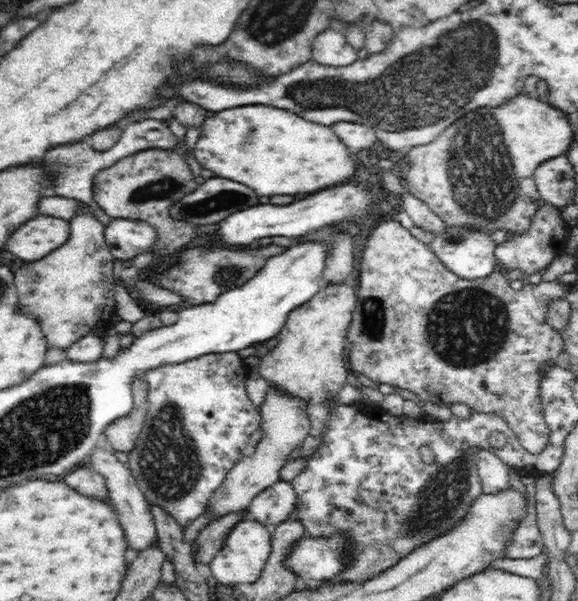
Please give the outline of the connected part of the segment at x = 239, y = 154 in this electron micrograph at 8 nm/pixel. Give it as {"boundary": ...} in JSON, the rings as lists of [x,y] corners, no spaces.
{"boundary":[[[262,104],[242,105],[240,107],[233,107],[214,112],[213,117],[208,117],[204,120],[199,133],[199,138],[192,153],[200,163],[201,167],[210,169],[215,176],[224,177],[227,180],[232,180],[238,183],[244,183],[244,185],[248,185],[252,191],[256,191],[258,195],[268,195],[268,197],[272,197],[272,195],[302,195],[302,193],[308,193],[309,195],[319,192],[320,190],[326,190],[330,186],[336,185],[336,183],[338,183],[338,185],[344,184],[346,181],[352,180],[354,172],[360,164],[356,163],[358,159],[354,154],[350,155],[348,147],[338,139],[338,135],[336,135],[336,132],[331,126],[310,123],[307,119],[304,119],[291,111]]]}

